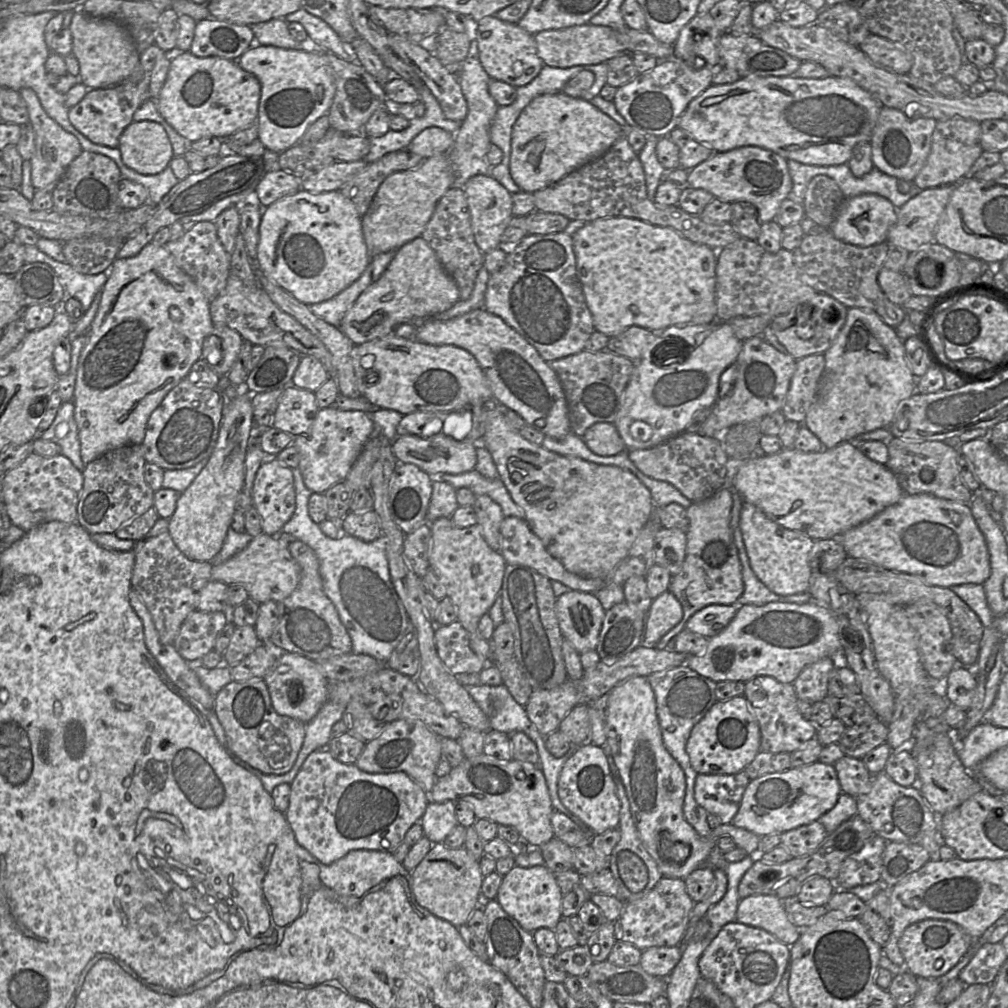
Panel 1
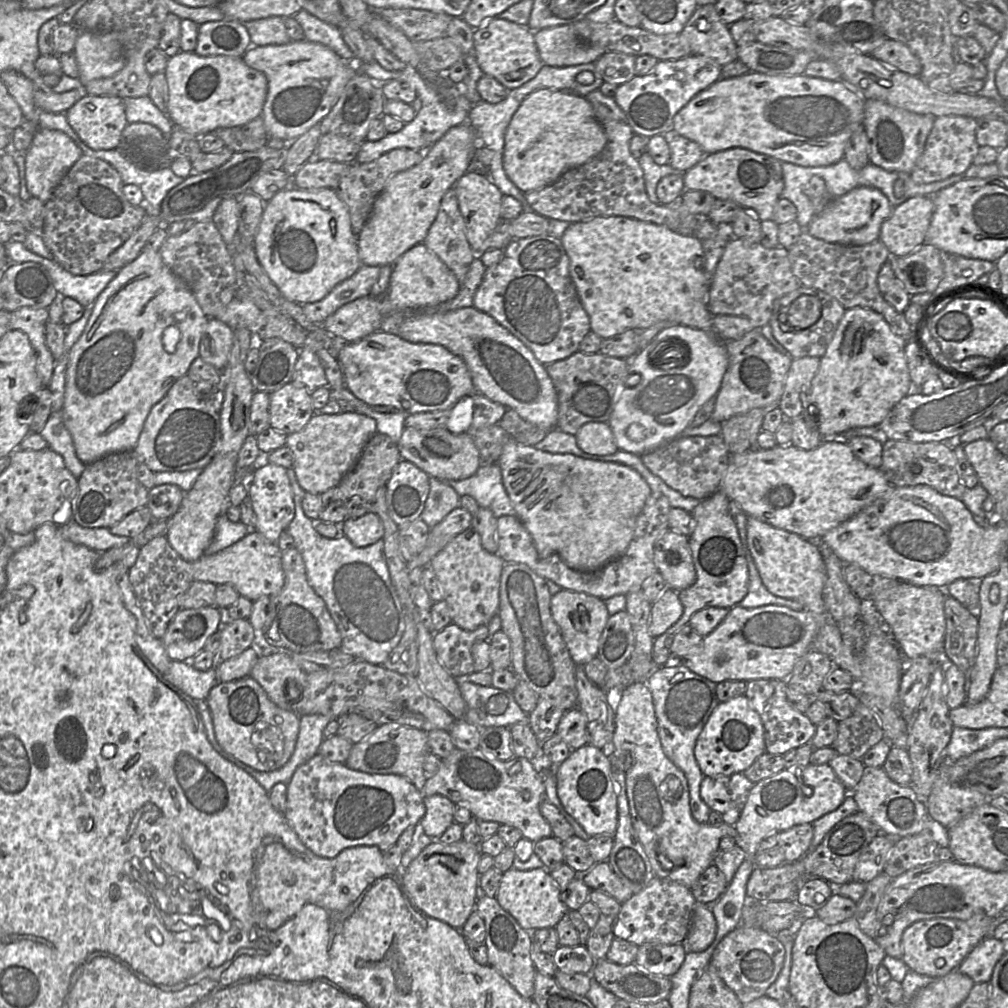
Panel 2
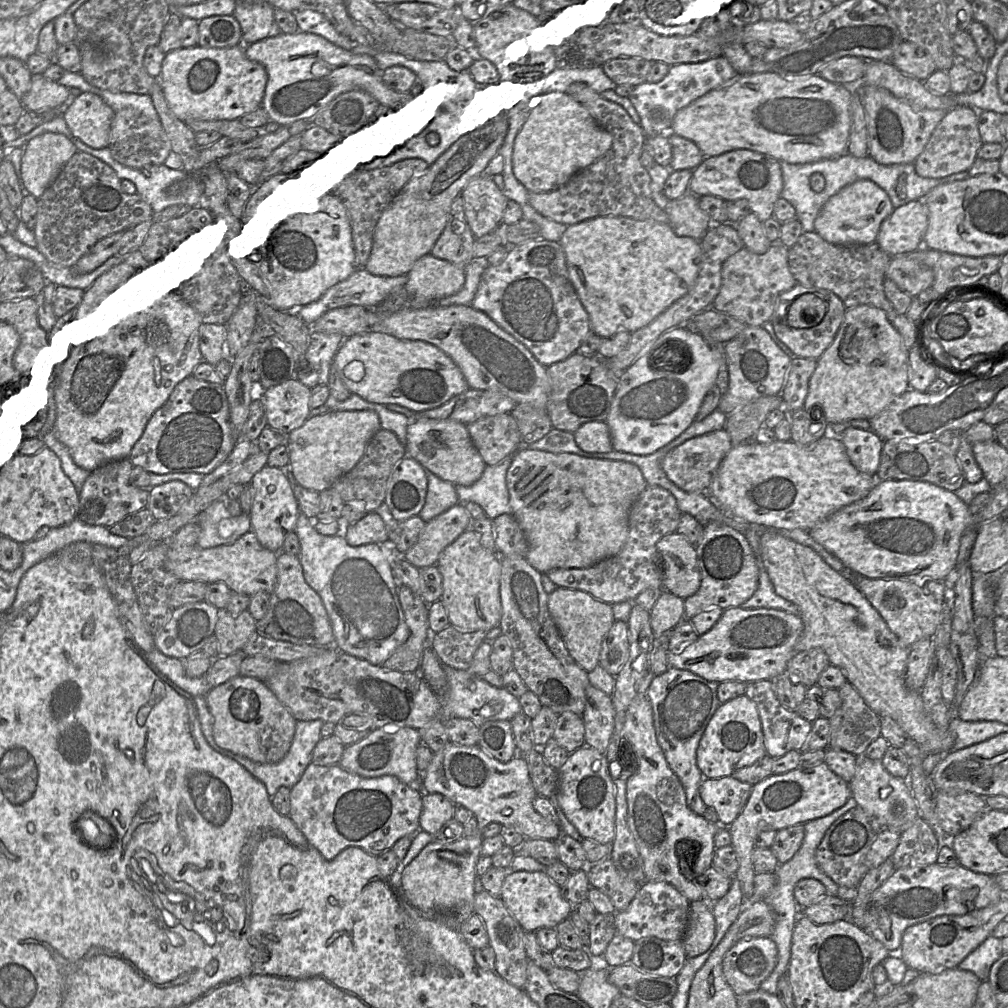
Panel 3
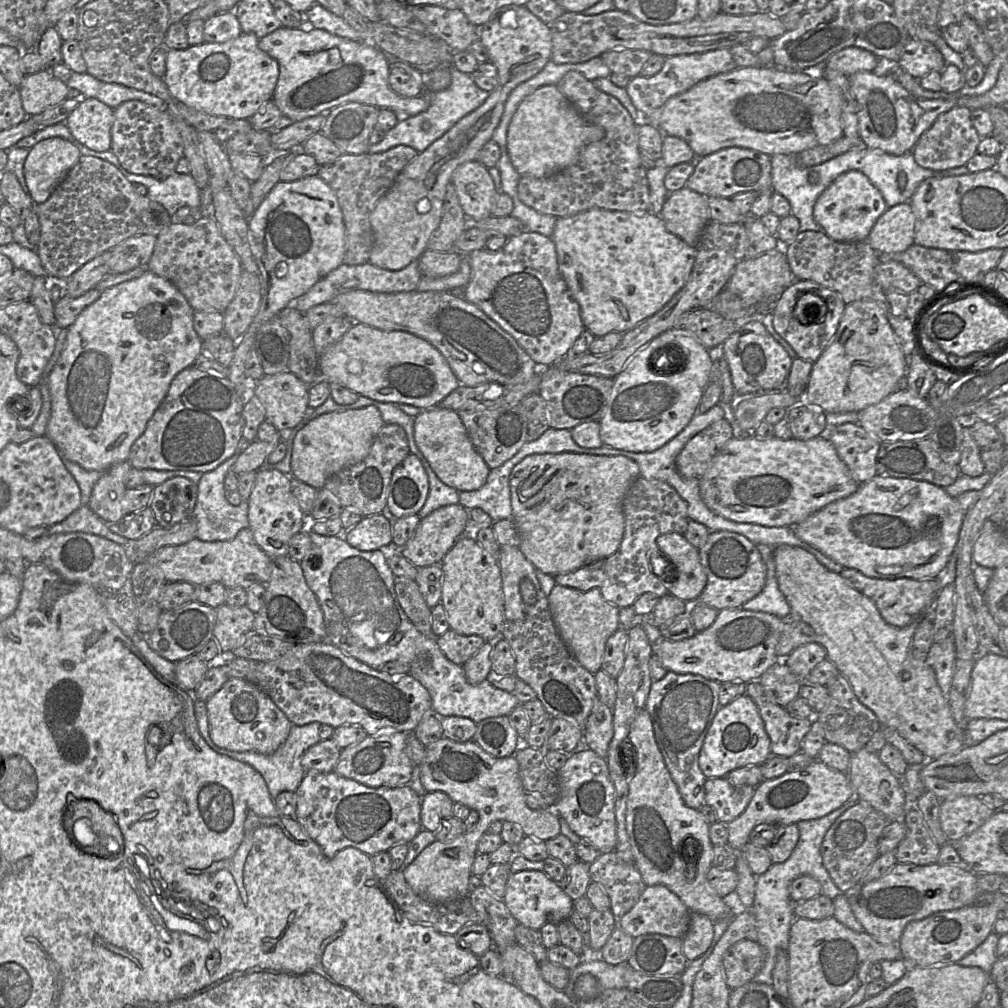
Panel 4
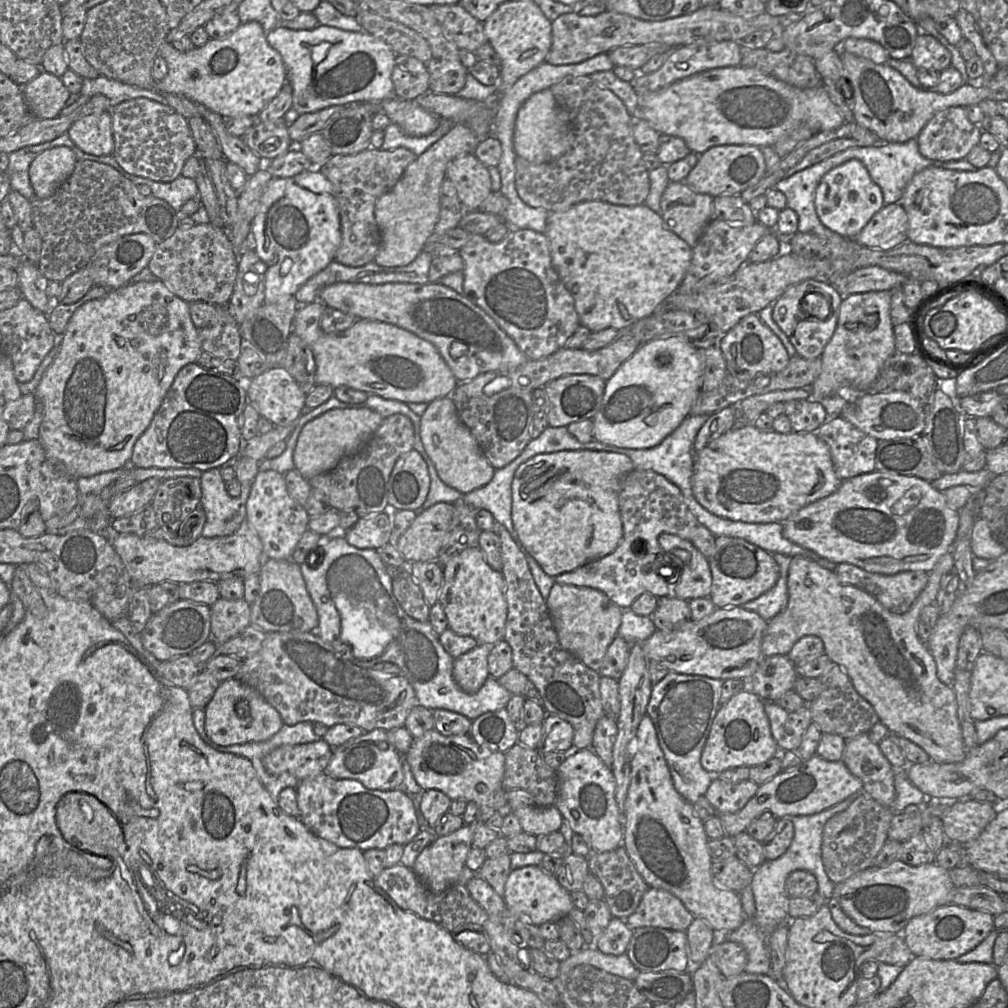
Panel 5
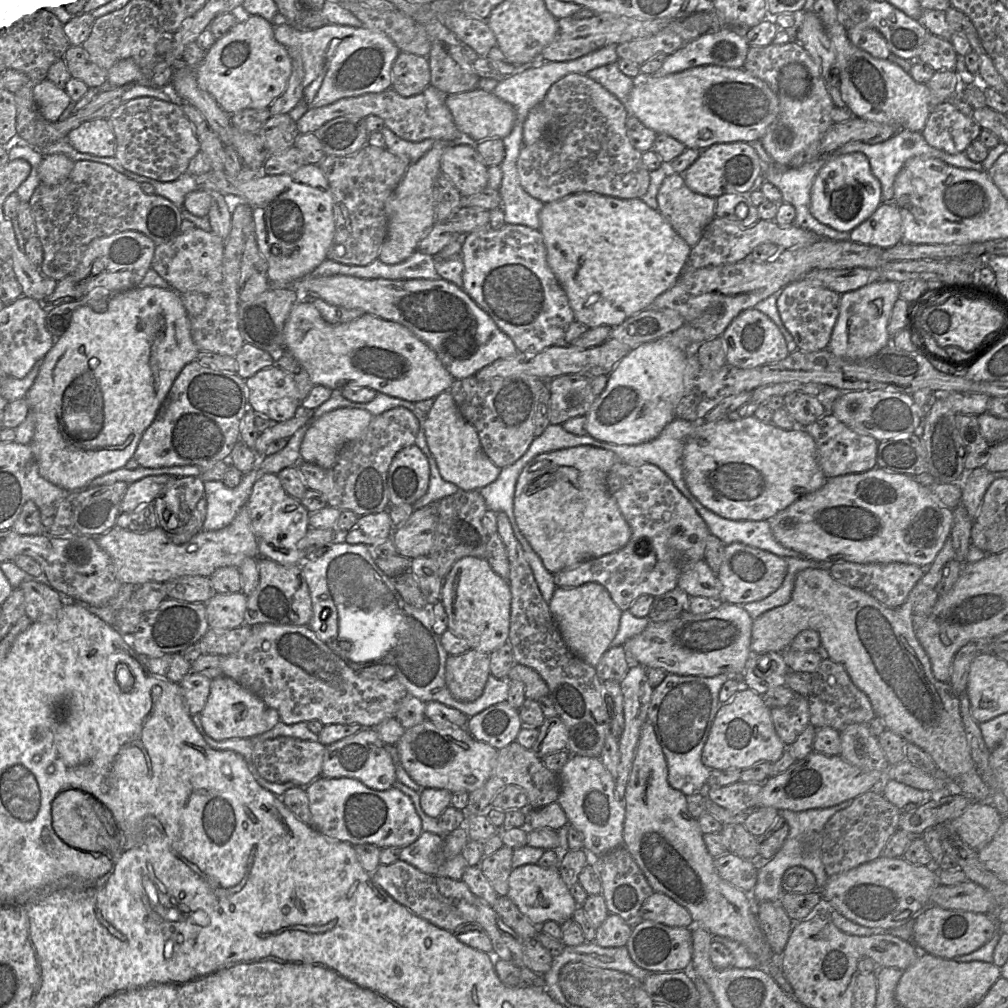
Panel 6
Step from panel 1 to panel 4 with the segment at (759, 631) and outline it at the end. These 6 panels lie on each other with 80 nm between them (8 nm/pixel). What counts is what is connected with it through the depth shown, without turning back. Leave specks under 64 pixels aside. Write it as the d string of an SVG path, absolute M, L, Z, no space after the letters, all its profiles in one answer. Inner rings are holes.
M731 608L719 611L707 629L680 641L662 638L653 644L656 655L667 671L695 674L719 683L757 681L779 661L776 647L784 630L783 620L775 615Z

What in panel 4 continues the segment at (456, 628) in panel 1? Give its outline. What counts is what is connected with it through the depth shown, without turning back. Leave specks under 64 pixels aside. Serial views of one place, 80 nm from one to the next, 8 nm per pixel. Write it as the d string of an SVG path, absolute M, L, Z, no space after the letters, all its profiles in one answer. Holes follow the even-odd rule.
M452 629L437 637L437 644L444 655L453 663L463 665L484 644L484 640L476 635L463 636Z

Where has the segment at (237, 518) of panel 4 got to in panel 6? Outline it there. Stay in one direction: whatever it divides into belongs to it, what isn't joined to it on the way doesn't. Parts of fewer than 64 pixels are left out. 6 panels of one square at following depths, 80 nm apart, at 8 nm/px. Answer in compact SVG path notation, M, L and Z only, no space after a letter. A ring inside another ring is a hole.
M257 465L242 476L240 484L228 488L223 481L205 481L207 515L203 524L205 531L215 531L227 527L237 516L240 509L247 505L254 483L260 478Z

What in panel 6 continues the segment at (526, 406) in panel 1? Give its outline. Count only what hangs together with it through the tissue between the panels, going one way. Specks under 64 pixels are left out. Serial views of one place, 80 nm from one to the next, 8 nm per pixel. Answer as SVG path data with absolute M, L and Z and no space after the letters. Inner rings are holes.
M347 275L310 277L296 282L293 287L308 296L317 296L325 302L347 309L360 309L379 318L397 322L425 342L438 356L454 379L474 376L478 371L496 360L514 357L518 350L513 341L502 332L490 318L460 287L444 279L388 280L363 279Z

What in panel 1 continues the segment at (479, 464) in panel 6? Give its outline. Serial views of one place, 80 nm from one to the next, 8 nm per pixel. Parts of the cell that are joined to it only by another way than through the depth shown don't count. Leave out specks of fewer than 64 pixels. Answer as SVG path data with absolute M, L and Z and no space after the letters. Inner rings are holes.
M444 428L430 437L404 435L398 436L391 444L392 452L399 463L410 463L430 476L441 474L462 474L475 469L477 462L476 446L468 440L455 440ZM446 433L447 435L445 435Z

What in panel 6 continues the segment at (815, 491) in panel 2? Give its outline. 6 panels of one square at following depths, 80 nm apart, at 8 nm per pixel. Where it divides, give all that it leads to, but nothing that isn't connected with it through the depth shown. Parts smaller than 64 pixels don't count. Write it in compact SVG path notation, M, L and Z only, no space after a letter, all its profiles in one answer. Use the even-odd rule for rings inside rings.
M748 414L745 417L723 419L717 422L700 421L685 444L683 453L683 473L686 485L697 501L713 513L730 520L768 520L803 495L820 489L827 480L817 462L815 441L808 432L798 426L792 430L784 430L772 423L764 423L758 420L753 414Z

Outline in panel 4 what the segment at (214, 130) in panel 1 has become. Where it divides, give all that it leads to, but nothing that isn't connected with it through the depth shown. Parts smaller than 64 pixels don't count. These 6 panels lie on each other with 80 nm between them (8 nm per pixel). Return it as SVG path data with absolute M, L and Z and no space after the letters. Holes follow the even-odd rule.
M241 33L225 43L203 43L185 50L166 50L166 73L162 78L171 96L207 114L249 119L269 100L278 81L278 62L258 47L253 33Z

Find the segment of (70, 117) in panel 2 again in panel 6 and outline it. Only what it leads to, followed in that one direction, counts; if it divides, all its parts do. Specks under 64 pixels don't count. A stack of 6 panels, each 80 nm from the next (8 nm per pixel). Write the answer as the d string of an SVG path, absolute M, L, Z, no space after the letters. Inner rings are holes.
M95 118L70 128L66 138L78 150L96 156L114 156L116 139L109 119Z

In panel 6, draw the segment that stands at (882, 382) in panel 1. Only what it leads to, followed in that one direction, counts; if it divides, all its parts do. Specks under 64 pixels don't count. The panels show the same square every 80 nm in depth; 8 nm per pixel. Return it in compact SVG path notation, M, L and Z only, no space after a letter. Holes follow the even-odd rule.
M878 281L857 290L841 294L840 310L827 349L834 355L849 359L863 359L891 342L887 326L899 295L899 283Z

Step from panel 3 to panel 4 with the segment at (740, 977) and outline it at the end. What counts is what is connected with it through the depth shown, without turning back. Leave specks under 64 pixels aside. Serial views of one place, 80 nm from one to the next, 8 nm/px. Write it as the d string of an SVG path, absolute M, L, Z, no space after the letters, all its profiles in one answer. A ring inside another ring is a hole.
M744 939L732 945L723 957L724 977L730 990L753 981L764 960L764 950L754 940Z

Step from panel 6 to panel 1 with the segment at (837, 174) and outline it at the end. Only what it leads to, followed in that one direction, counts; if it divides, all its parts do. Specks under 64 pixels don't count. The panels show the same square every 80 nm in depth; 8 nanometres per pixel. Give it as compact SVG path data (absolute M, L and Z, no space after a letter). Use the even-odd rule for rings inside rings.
M862 194L845 199L832 225L822 230L826 230L838 242L867 248L887 242L888 231L896 220L897 209L890 201L875 194Z

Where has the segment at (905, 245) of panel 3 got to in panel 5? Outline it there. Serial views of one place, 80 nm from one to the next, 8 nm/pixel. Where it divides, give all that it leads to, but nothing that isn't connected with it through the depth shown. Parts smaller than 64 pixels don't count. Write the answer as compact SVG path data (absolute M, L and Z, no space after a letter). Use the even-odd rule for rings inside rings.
M892 203L876 212L853 239L862 246L887 251L908 241L907 231L908 217L904 208Z

